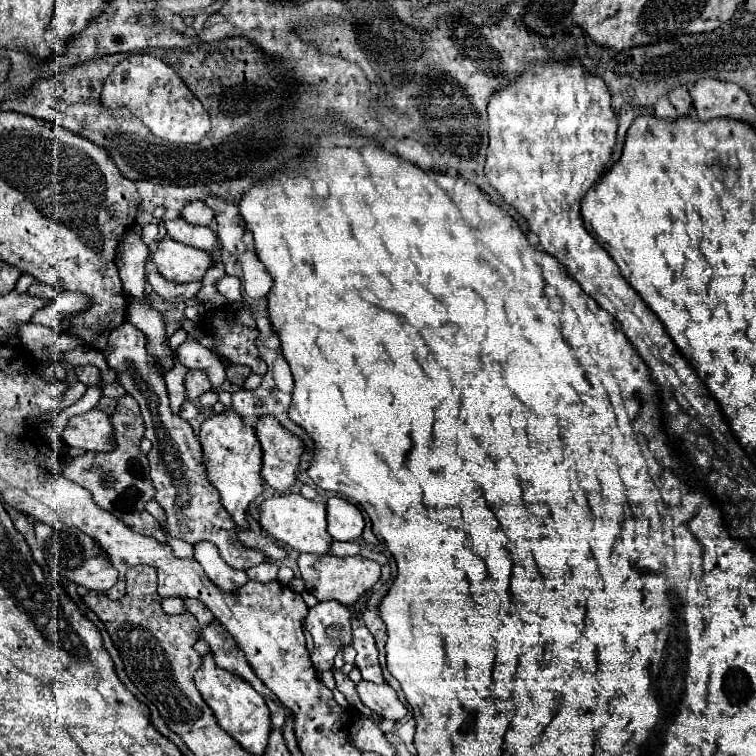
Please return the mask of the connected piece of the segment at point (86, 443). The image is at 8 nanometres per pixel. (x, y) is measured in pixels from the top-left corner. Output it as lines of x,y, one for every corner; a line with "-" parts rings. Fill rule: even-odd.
91,409
83,415
75,415
69,419
63,441
69,447
81,447
85,451
109,451
109,433
111,433
111,419
101,409

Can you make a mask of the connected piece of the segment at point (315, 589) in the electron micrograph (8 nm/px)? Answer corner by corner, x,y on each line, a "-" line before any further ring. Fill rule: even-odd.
301,553
299,555
299,571
305,579
307,591
313,593
319,601
337,599
345,605
353,605
365,591
369,591
381,579
381,565
369,561
361,555
353,557
337,557
337,555
315,555
315,553

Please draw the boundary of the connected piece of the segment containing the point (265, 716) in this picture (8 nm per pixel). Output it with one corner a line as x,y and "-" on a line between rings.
203,657
203,665
193,675
195,685
203,697
203,701
213,709
217,723
223,731
227,731
245,751
253,755
263,755
265,747
269,743
271,733
271,721
269,721
269,709
265,705
265,699
243,679
237,675
223,671
215,665
213,657

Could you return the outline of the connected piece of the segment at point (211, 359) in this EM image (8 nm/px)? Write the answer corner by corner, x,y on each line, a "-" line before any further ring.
187,339
183,345
177,347
177,361
187,369
205,371
209,375
213,389
219,389
227,379
223,363
217,361
217,357
207,347
199,345
195,339

